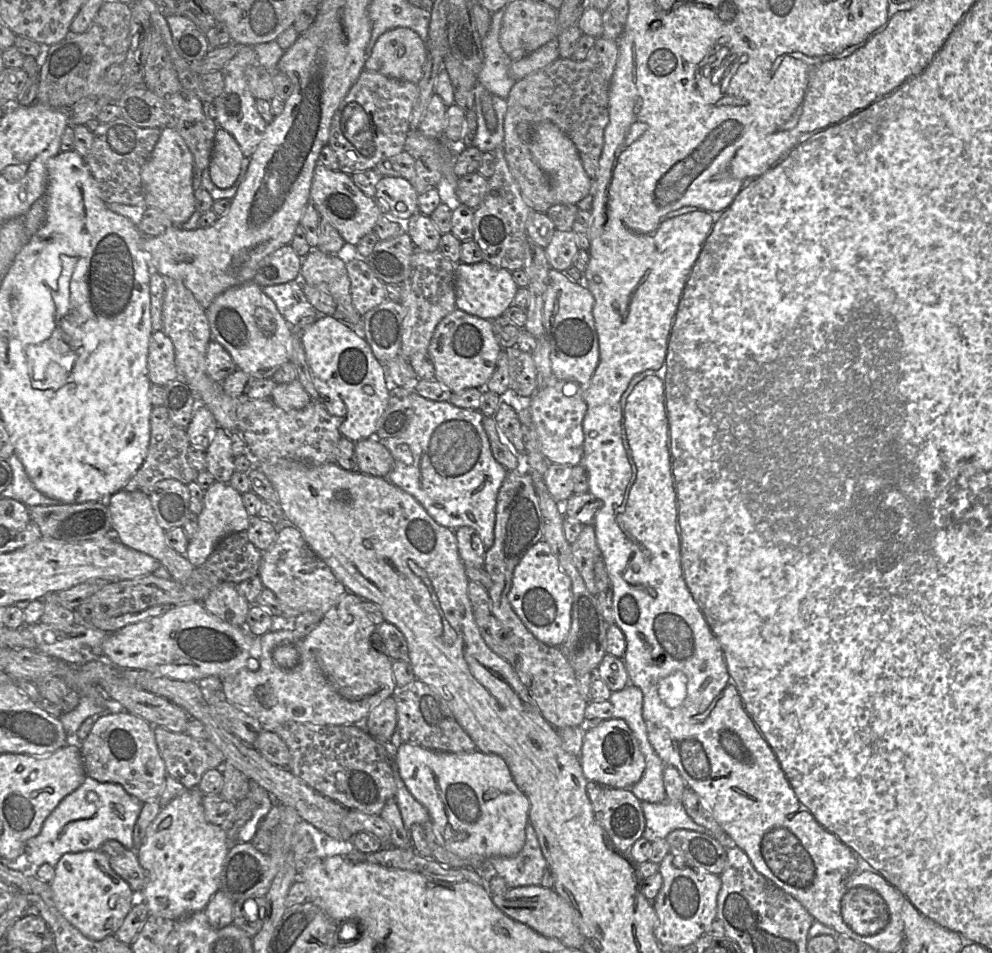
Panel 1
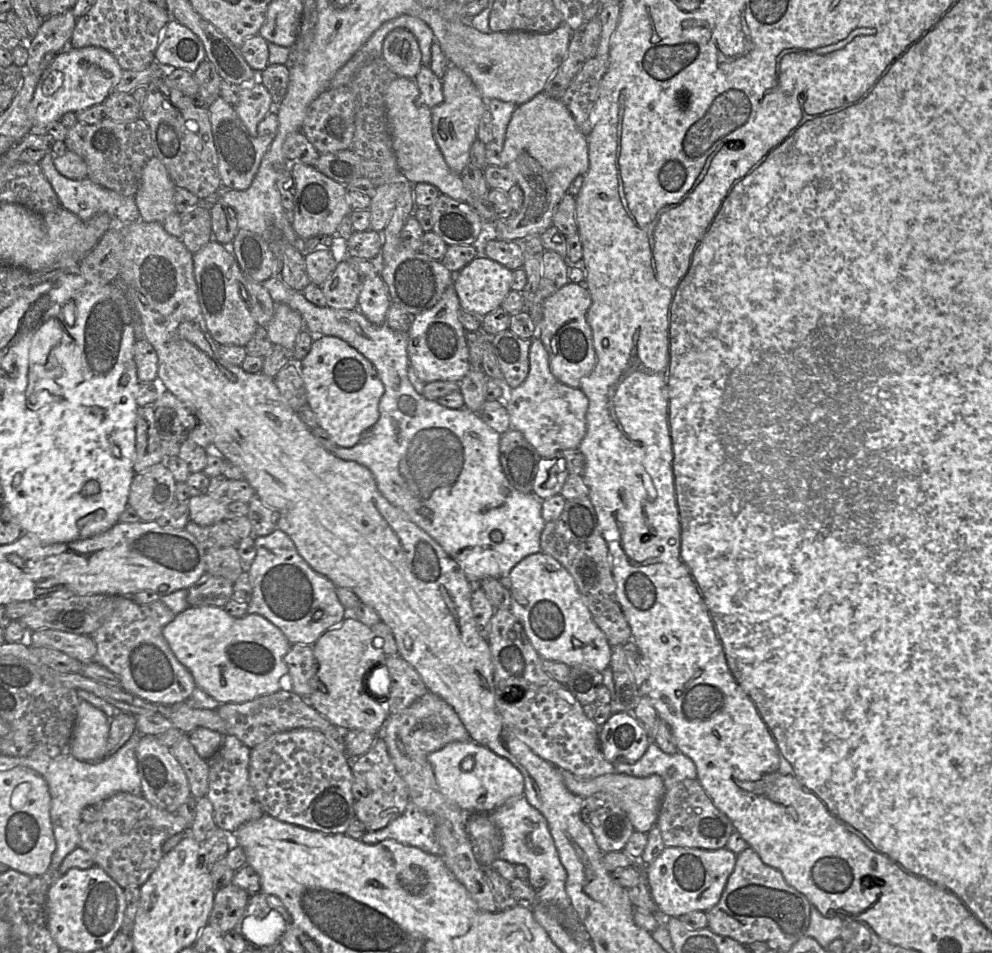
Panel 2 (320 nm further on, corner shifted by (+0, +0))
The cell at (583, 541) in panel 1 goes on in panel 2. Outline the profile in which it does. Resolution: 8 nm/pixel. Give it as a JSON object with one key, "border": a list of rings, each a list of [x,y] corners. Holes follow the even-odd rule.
{"border":[[[588,497],[566,500],[561,515],[547,522],[540,538],[541,551],[557,560],[573,577],[594,622],[612,647],[631,641],[632,633],[615,595],[611,559],[594,507]]]}

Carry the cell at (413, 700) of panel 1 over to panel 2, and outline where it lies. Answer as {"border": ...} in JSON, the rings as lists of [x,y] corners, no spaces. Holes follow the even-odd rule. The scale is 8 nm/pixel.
{"border":[[[400,655],[386,656],[382,665],[384,665],[389,672],[390,689],[387,696],[383,696],[381,699],[387,699],[390,715],[406,709],[428,692],[417,671],[401,658]]]}

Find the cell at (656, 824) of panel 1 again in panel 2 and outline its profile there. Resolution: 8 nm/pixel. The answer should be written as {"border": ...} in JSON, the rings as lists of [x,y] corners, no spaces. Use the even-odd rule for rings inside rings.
{"border":[[[654,741],[636,762],[618,762],[614,766],[615,772],[634,777],[657,774],[663,779],[666,790],[682,780],[697,779],[696,766],[690,758],[680,752],[666,754]]]}

